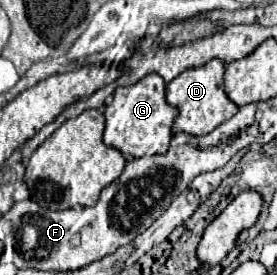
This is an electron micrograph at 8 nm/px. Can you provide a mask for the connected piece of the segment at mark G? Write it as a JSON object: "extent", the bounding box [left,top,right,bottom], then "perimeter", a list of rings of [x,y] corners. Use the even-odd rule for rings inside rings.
{"extent":[103,75,177,157],"perimeter":[[[149,75],[135,85],[117,87],[113,101],[105,107],[105,133],[103,143],[121,151],[125,157],[157,155],[169,149],[171,123],[177,117],[177,109],[165,101],[165,83],[159,75]]]}

